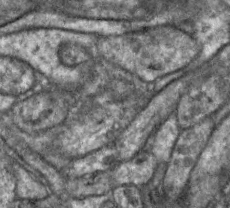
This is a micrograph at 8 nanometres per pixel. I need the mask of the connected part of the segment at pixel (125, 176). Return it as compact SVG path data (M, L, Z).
M143 150L130 160L119 162L109 170L113 186L135 185L142 187L148 185L158 164L157 159L150 151Z

